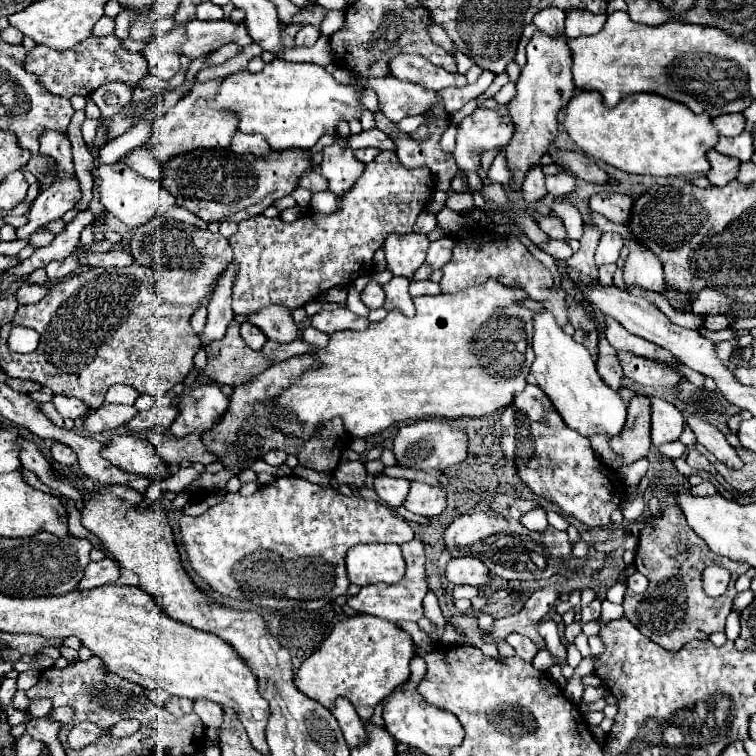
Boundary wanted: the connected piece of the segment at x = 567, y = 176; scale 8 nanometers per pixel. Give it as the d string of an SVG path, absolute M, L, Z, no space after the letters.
M560 171L554 177L546 177L546 189L550 195L554 197L562 197L562 195L570 195L578 189L576 185L576 177L570 171Z

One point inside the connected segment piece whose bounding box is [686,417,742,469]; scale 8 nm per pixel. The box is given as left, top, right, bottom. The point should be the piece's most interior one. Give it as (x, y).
(710, 437)

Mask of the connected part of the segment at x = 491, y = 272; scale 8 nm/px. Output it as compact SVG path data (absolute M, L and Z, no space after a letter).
M474 233L462 241L456 241L452 259L446 267L442 267L444 277L440 281L442 293L458 293L466 287L480 285L488 277L500 279L504 285L520 285L530 299L540 301L546 311L556 317L556 323L564 327L568 323L568 293L562 287L556 287L552 273L532 257L532 253L522 245L518 235L492 235L490 233Z

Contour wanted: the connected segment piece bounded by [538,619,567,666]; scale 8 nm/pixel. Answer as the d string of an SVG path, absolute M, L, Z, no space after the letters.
M552 619L540 621L538 632L544 638L547 650L559 660L561 666L565 665L567 663L567 649L564 649L560 643L557 624Z

